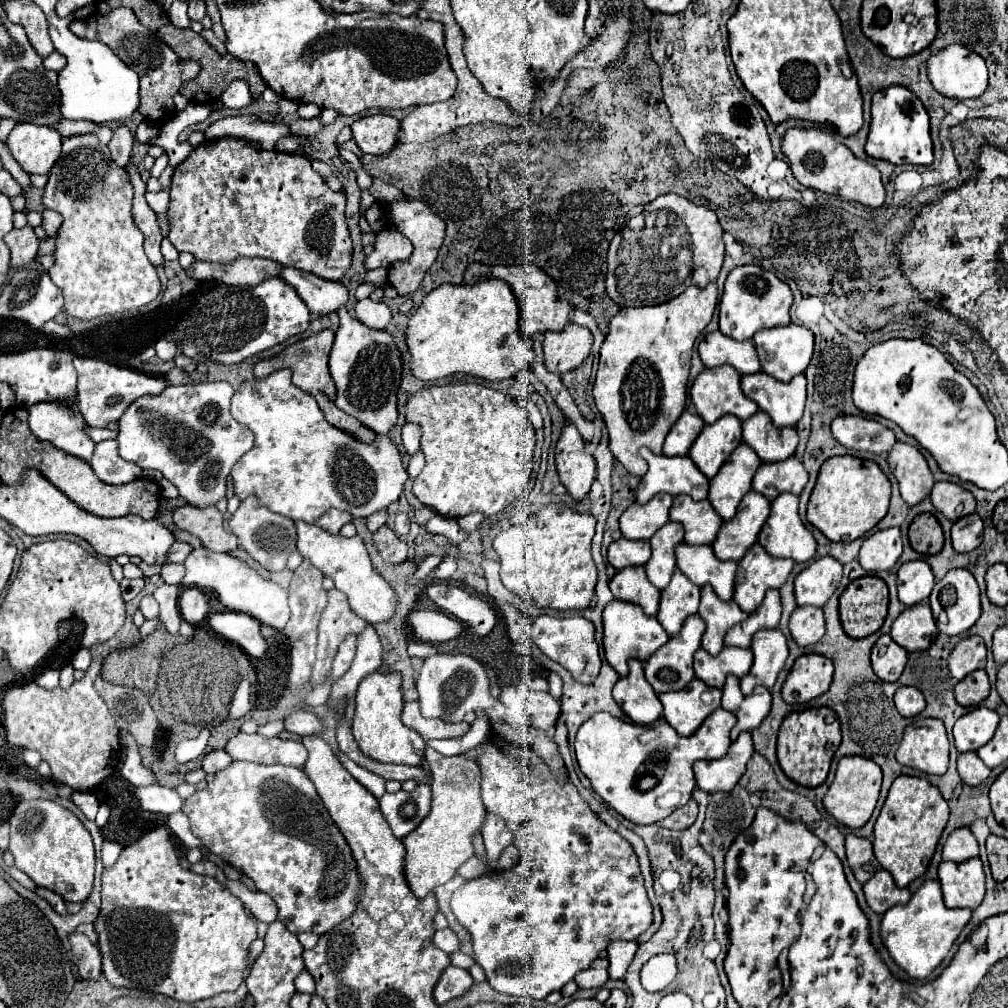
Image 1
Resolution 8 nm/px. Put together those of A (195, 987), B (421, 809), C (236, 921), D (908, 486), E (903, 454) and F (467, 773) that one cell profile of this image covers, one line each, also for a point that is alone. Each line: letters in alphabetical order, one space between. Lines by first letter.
A C
B
D E
F

